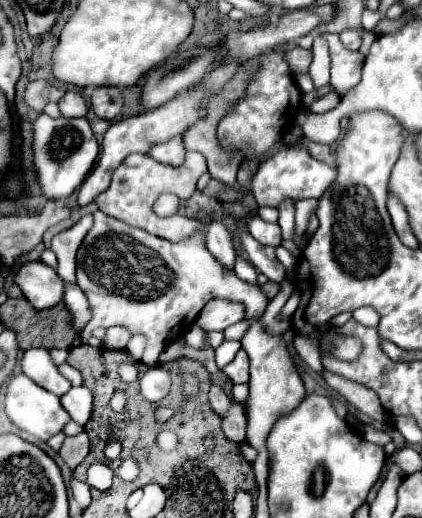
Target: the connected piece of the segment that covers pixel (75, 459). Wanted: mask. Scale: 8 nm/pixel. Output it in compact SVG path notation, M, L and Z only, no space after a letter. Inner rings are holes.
M80 433L74 437L66 437L66 441L60 449L60 457L66 461L66 465L70 469L76 469L84 461L88 451L90 451L90 439L86 433Z

